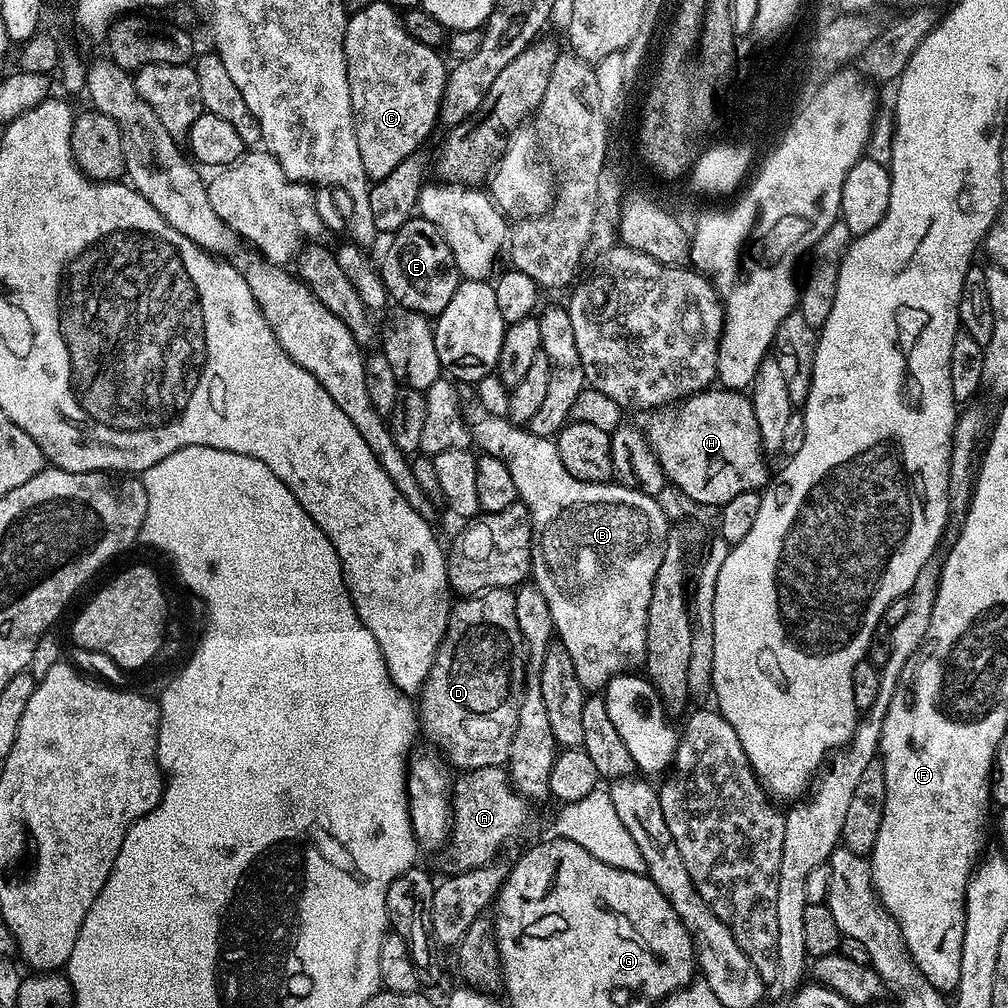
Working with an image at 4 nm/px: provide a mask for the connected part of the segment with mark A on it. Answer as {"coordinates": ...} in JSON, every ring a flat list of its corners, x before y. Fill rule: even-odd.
{"coordinates":[[503,767,473,768,460,774,450,792,452,822,450,844,461,852,460,860,465,869,484,868,524,828,528,820,529,801,512,786]]}

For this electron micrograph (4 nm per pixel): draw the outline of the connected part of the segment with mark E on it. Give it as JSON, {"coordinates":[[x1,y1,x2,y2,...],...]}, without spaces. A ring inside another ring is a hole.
{"coordinates":[[413,218,399,228,391,237,392,245,384,252,384,261,379,261,380,277,389,297,399,307,421,312,435,318,454,298,462,279,454,254,438,226,423,218]]}

